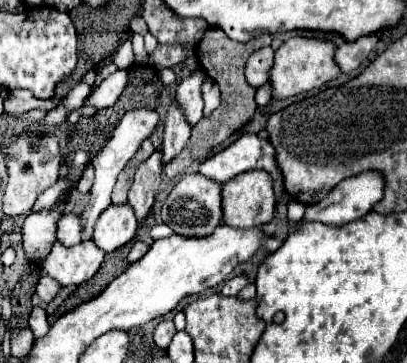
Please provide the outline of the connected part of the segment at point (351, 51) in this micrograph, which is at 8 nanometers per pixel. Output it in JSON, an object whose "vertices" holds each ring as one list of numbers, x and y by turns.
{"vertices":[[375,31,365,37,359,37,353,43,341,43,335,53,335,61,343,69,343,73,355,71,367,59,367,55,375,49,379,39,381,39,381,31]]}

